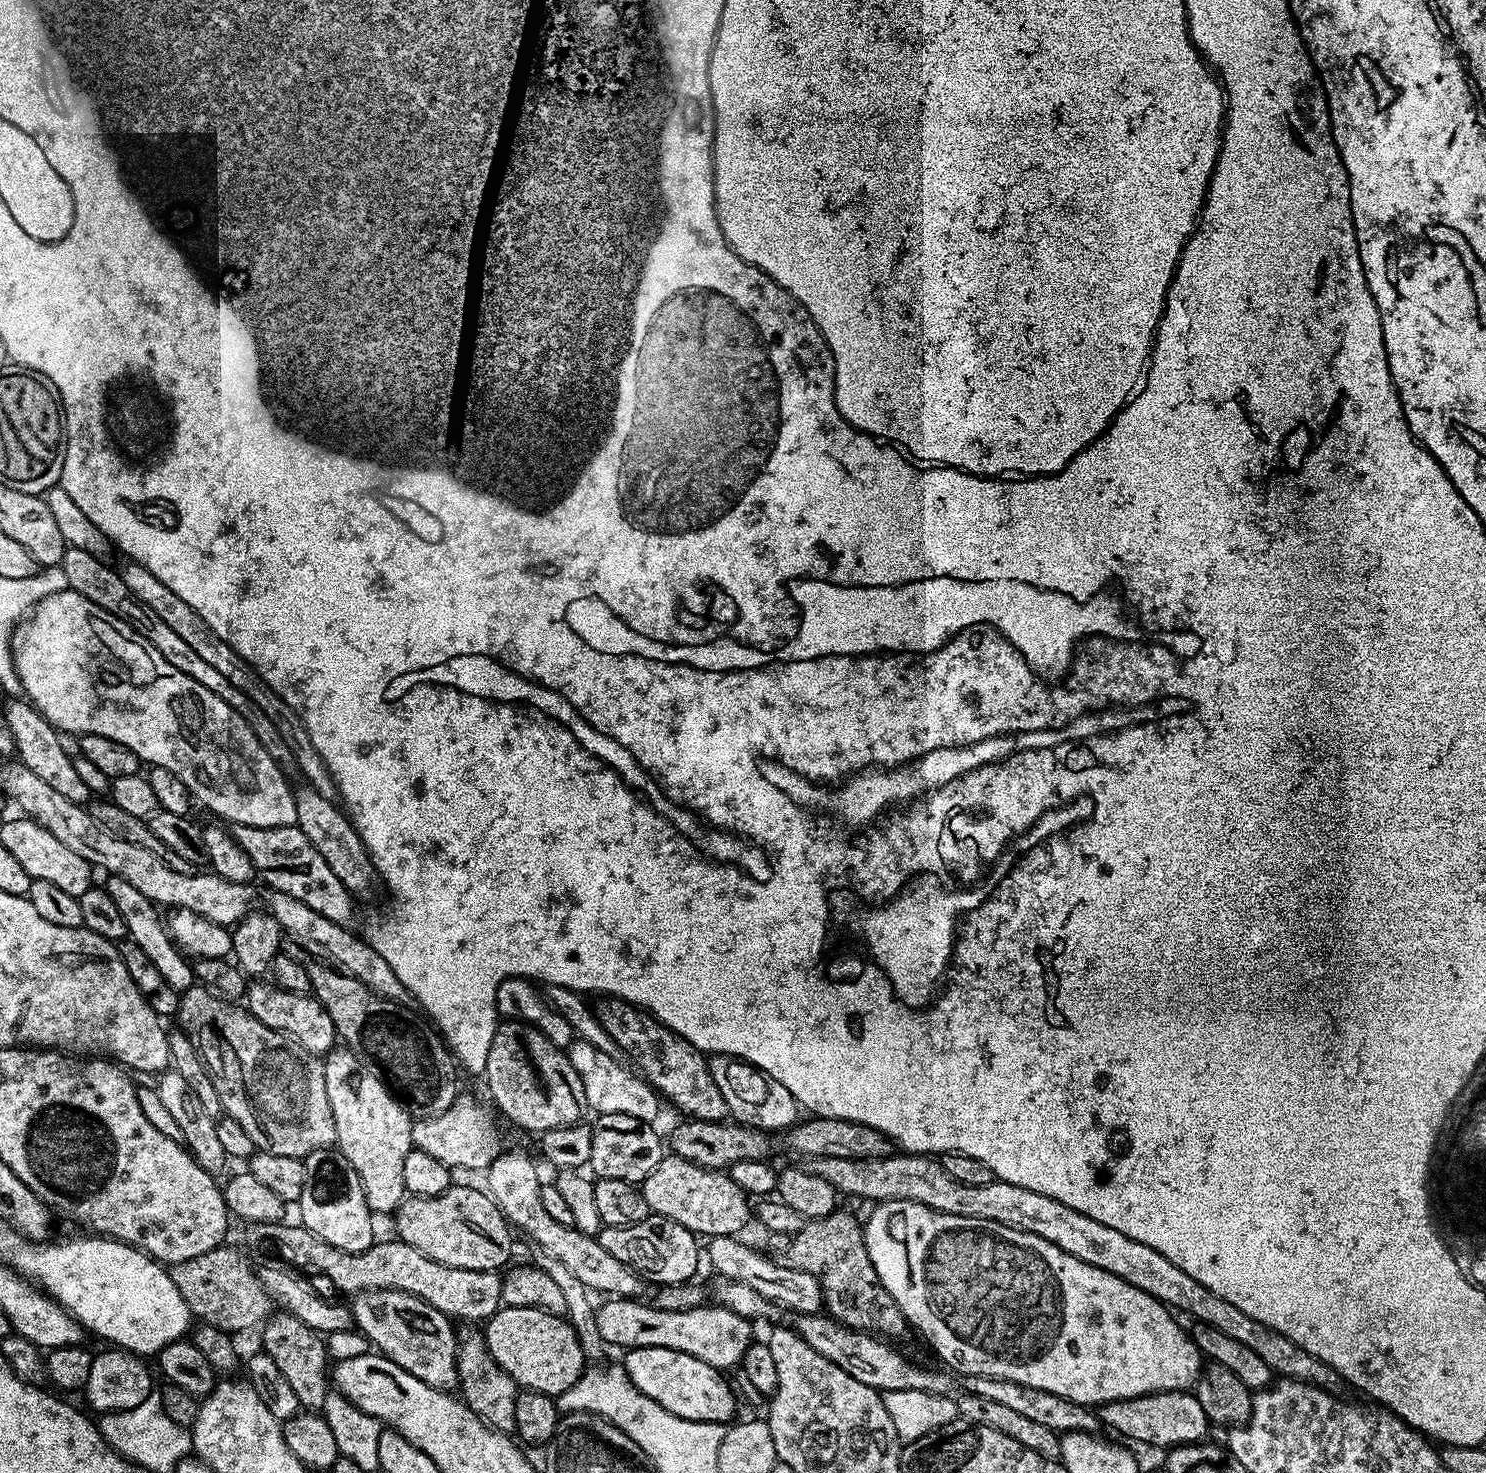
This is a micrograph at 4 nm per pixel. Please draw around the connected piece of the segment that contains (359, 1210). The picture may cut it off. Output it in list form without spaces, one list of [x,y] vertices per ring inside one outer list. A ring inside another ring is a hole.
[[[335,1146],[314,1150],[309,1156],[303,1157],[303,1161],[302,1194],[298,1201],[298,1207],[300,1207],[299,1223],[314,1234],[318,1234],[318,1238],[322,1238],[322,1242],[330,1242],[330,1246],[334,1246],[338,1250],[346,1250],[347,1252],[366,1250],[374,1243],[374,1235],[372,1236],[374,1214],[368,1209],[366,1194],[362,1190],[362,1182],[354,1170],[354,1166],[350,1166],[350,1162]]]

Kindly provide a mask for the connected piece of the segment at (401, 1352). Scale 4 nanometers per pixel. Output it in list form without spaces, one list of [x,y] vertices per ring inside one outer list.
[[[370,1290],[357,1292],[351,1301],[352,1319],[358,1332],[365,1337],[381,1356],[392,1360],[402,1370],[414,1374],[422,1382],[441,1390],[457,1387],[456,1337],[453,1321],[443,1316],[434,1306],[422,1302],[414,1294],[398,1290]]]

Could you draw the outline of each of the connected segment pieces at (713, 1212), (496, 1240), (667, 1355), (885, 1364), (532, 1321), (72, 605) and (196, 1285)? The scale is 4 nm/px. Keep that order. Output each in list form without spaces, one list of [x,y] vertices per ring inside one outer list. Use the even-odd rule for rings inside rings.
[[[668,1154],[644,1179],[642,1191],[649,1213],[670,1218],[700,1238],[736,1236],[748,1224],[749,1197],[724,1170],[703,1168]]]
[[[459,1184],[437,1196],[409,1195],[401,1200],[394,1213],[395,1235],[442,1266],[483,1272],[503,1269],[512,1256],[513,1229],[487,1191]]]
[[[662,1346],[629,1348],[623,1353],[622,1367],[628,1381],[646,1398],[654,1398],[658,1406],[670,1410],[678,1418],[701,1420],[711,1424],[727,1425],[736,1412],[736,1396],[724,1381],[725,1373],[685,1352]]]
[[[800,1314],[795,1317],[794,1330],[822,1358],[830,1358],[834,1366],[846,1370],[850,1378],[858,1378],[866,1386],[875,1388],[877,1392],[893,1392],[894,1390],[922,1390],[944,1394],[949,1391],[948,1380],[940,1372],[931,1372],[928,1368],[919,1368],[910,1364],[900,1353],[891,1348],[891,1343],[877,1338],[867,1332],[855,1332],[840,1324],[827,1314]]]
[[[501,1307],[483,1325],[484,1341],[489,1354],[496,1365],[521,1388],[530,1392],[541,1392],[553,1398],[561,1396],[580,1375],[586,1371],[586,1357],[578,1342],[578,1334],[572,1329],[564,1316],[555,1316],[541,1308],[506,1308]]]
[[[52,590],[48,595],[39,597],[36,607],[12,629],[12,661],[24,687],[24,696],[30,701],[32,707],[38,709],[52,723],[52,727],[61,733],[76,732],[77,737],[86,734],[102,734],[102,738],[114,738],[114,742],[122,742],[122,746],[130,746],[130,750],[134,750],[134,754],[138,754],[138,758],[145,765],[165,768],[170,770],[170,774],[182,778],[182,782],[197,801],[225,800],[229,810],[240,815],[239,823],[255,828],[293,827],[296,823],[296,798],[293,785],[288,785],[288,780],[284,777],[287,776],[285,769],[281,768],[274,758],[270,758],[266,750],[262,750],[262,742],[254,738],[254,730],[250,730],[247,722],[230,706],[226,706],[226,702],[222,702],[218,694],[210,694],[206,686],[198,686],[194,678],[182,674],[182,670],[174,670],[174,666],[170,666],[170,662],[166,662],[166,658],[162,658],[162,654],[158,654],[158,650],[154,650],[154,646],[147,644],[142,634],[138,634],[126,622],[94,606],[94,602],[90,602],[90,598],[82,598],[82,594],[71,590],[63,591]]]
[[[221,1246],[206,1254],[198,1254],[198,1258],[186,1258],[186,1262],[171,1265],[172,1281],[178,1286],[178,1294],[182,1294],[182,1302],[186,1302],[199,1323],[218,1326],[218,1330],[229,1334],[244,1332],[247,1328],[259,1329],[273,1311],[274,1301],[256,1277],[253,1265],[248,1265],[247,1258],[238,1249],[228,1247]]]

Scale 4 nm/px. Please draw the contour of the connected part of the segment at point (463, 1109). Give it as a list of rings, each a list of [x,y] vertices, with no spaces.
[[[457,1095],[455,1102],[437,1116],[413,1119],[412,1147],[422,1150],[422,1154],[430,1154],[438,1162],[442,1162],[449,1170],[456,1168],[487,1169],[488,1165],[500,1155],[502,1145],[500,1136],[492,1129],[488,1121],[488,1112],[472,1096]]]

